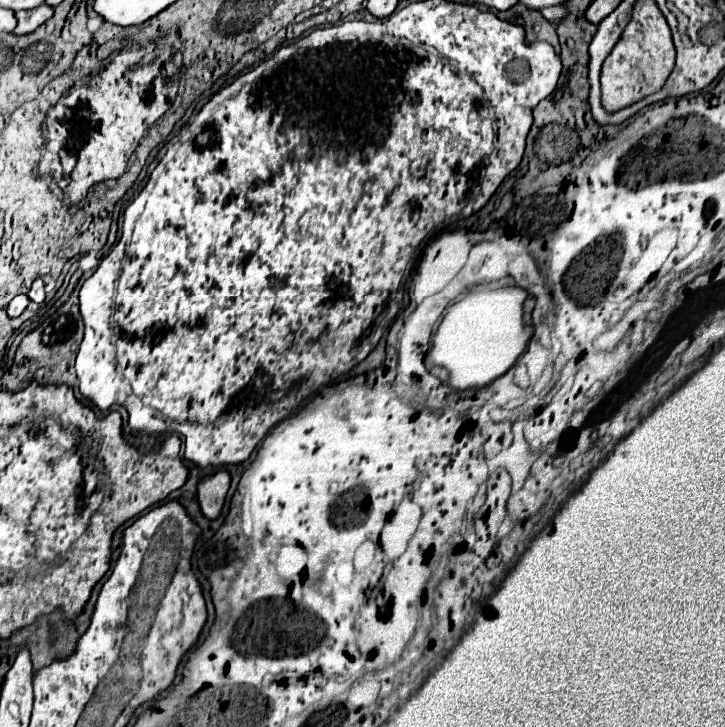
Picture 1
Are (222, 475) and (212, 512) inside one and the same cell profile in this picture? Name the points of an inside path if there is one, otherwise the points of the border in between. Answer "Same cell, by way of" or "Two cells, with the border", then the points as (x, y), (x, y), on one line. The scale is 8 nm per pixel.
Same cell, by way of (211, 493)

